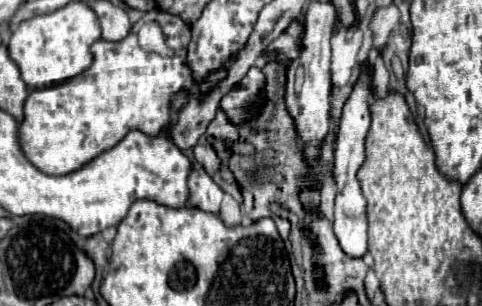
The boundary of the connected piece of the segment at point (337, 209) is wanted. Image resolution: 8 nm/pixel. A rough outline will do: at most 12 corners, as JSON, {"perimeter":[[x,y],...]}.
{"perimeter":[[368,62],[348,98],[334,150],[334,234],[368,252],[366,200],[356,172],[370,128]]}

